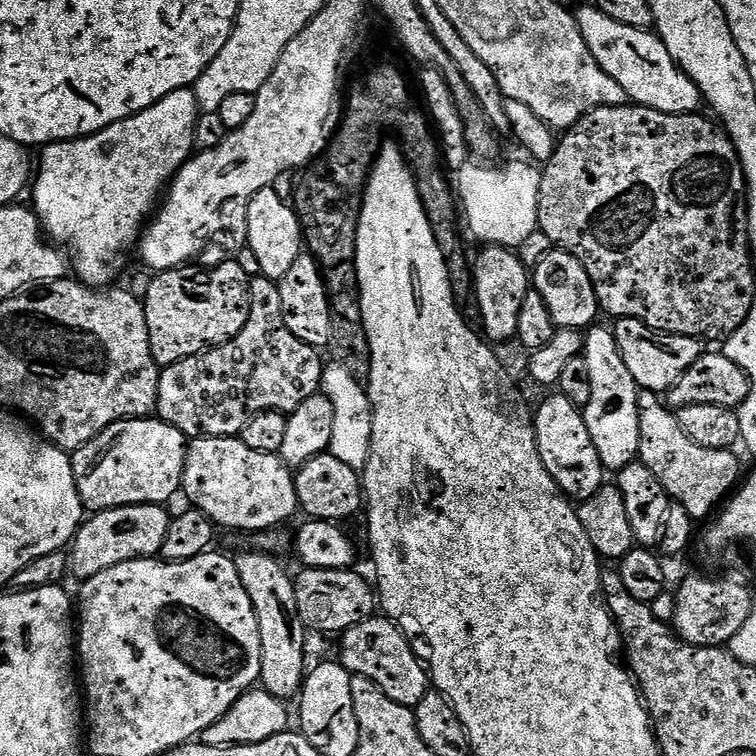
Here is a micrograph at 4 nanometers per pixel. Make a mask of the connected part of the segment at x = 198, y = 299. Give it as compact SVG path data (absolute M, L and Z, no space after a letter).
M236 258L217 268L192 267L196 266L171 268L169 272L153 275L150 290L142 297L146 326L150 330L150 350L161 366L176 364L230 342L250 318L250 277Z

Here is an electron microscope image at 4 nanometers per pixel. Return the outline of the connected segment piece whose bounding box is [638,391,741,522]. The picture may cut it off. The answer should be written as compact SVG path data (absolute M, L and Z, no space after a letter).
M640 392L638 410L639 463L645 464L658 477L658 482L662 482L675 503L686 506L693 521L700 522L708 515L711 517L729 499L730 493L741 479L740 460L735 456L737 453L732 450L706 450L698 446L698 442L694 442L694 438L690 438L690 434L682 430L679 415L655 392Z

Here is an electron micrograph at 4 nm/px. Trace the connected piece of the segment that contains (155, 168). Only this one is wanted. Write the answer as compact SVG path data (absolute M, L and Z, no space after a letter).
M179 88L166 94L166 98L154 102L154 106L114 122L92 136L81 136L78 140L57 140L43 145L41 152L44 153L40 160L38 156L34 183L30 188L30 204L40 220L45 237L51 243L67 249L74 261L75 275L83 283L108 286L123 270L124 259L128 256L127 248L133 249L137 245L146 221L157 211L176 173L194 155L197 115L195 91L192 88Z

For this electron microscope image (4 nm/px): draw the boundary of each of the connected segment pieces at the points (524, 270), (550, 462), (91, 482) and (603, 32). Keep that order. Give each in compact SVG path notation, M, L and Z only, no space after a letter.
M488 246L474 260L474 295L482 310L482 332L489 341L512 340L518 330L518 313L522 310L522 298L530 290L530 272L525 262L511 248Z
M559 394L548 396L535 409L536 441L538 454L554 482L565 496L576 502L589 500L606 483L606 469L594 442L590 430L584 421L584 413L570 398Z
M159 418L119 420L102 430L93 440L71 453L72 469L80 500L89 513L105 512L108 508L125 508L135 504L167 505L168 499L184 486L184 471L190 440L173 424Z
M595 6L575 9L574 15L582 30L582 38L586 38L586 46L590 46L590 54L594 54L594 62L598 62L598 66L622 86L631 103L662 114L696 114L701 111L702 97L698 86L680 71L676 60L670 58L670 50L666 50L655 31L614 22L610 14Z

